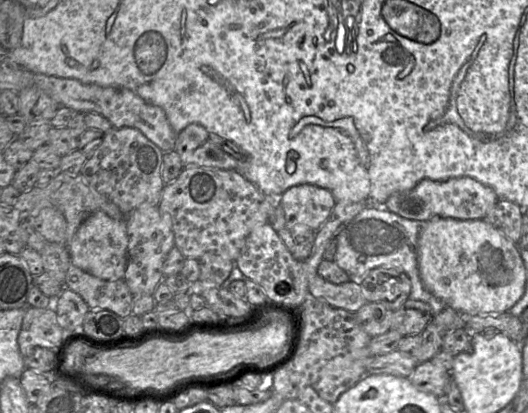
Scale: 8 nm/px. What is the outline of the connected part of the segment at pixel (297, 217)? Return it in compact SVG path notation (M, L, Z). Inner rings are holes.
M313 184L294 185L286 189L277 200L283 207L285 228L290 233L307 229L317 231L337 201L330 190Z

